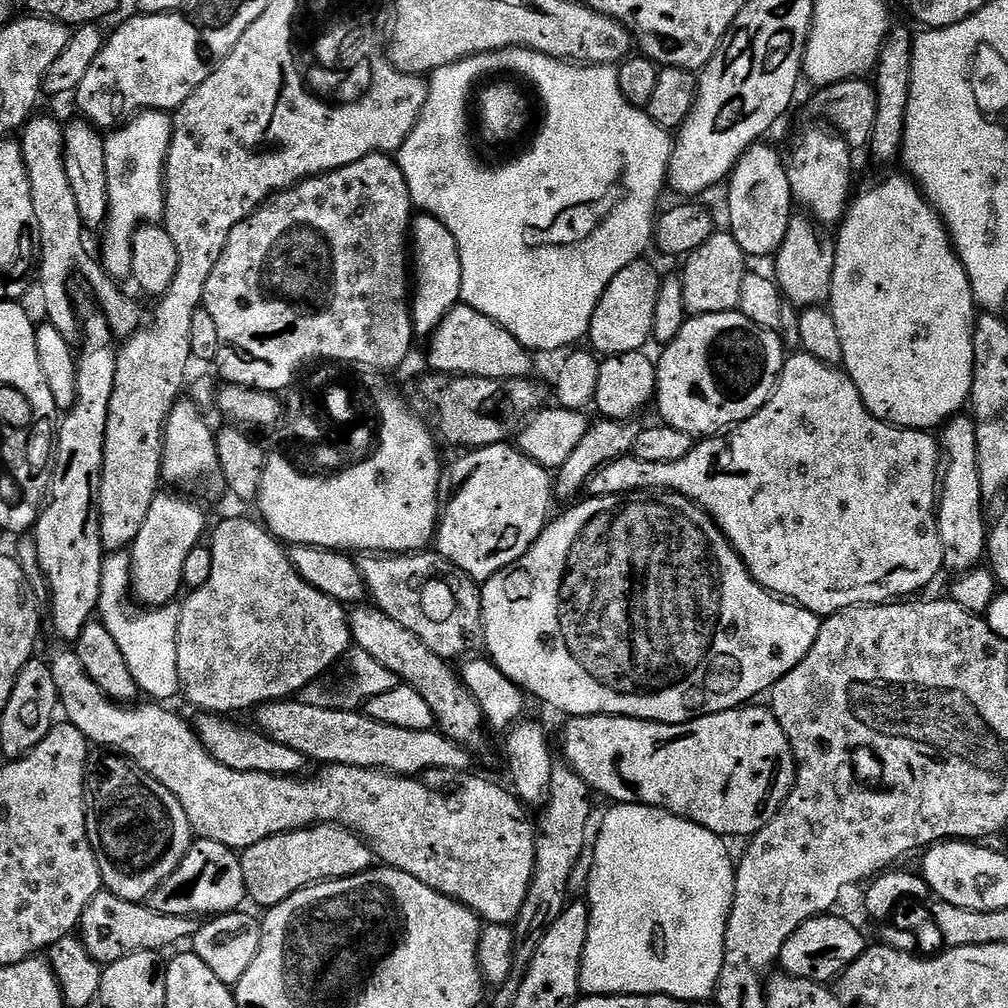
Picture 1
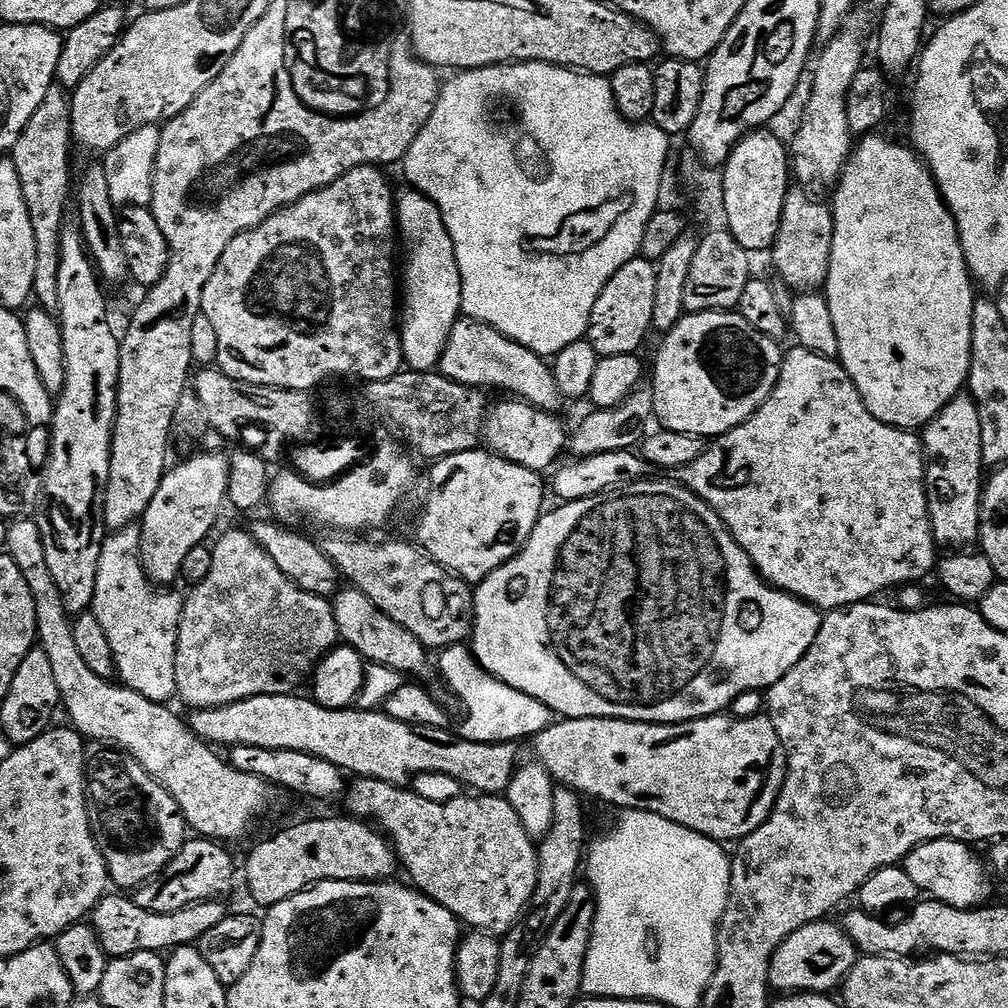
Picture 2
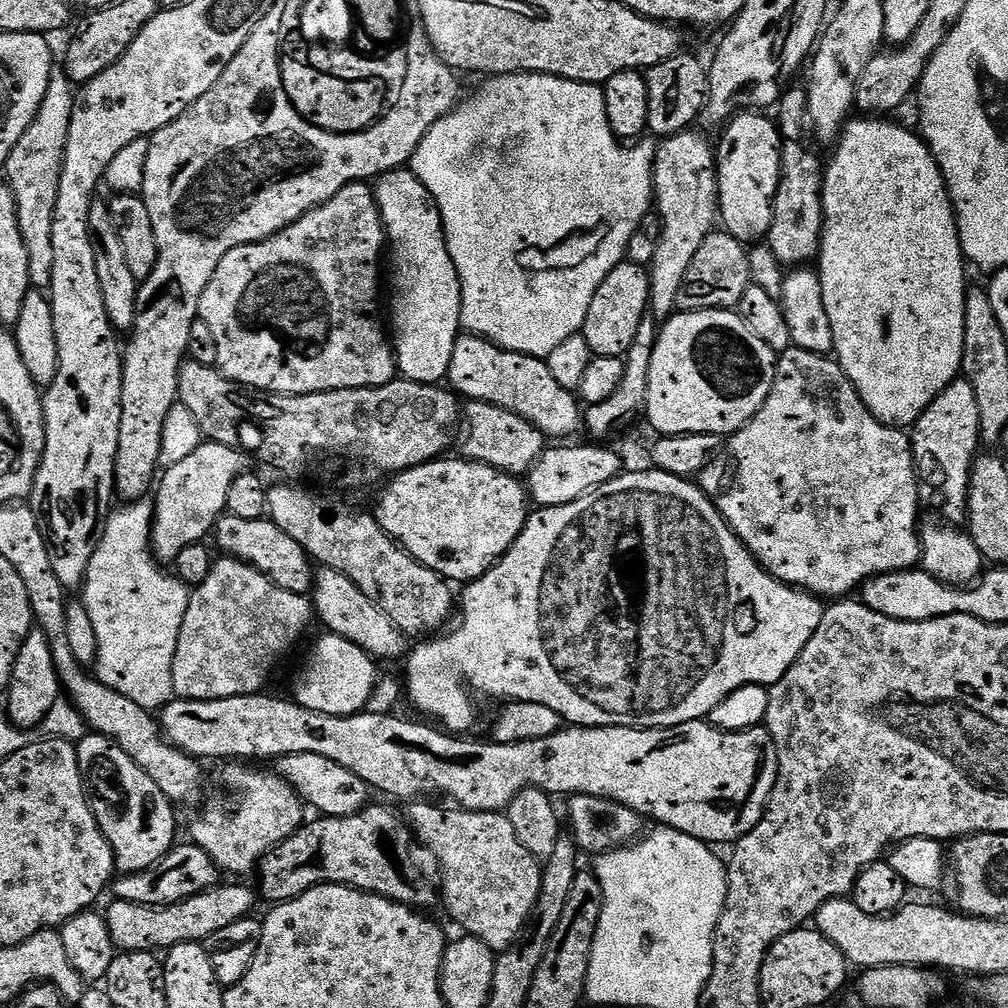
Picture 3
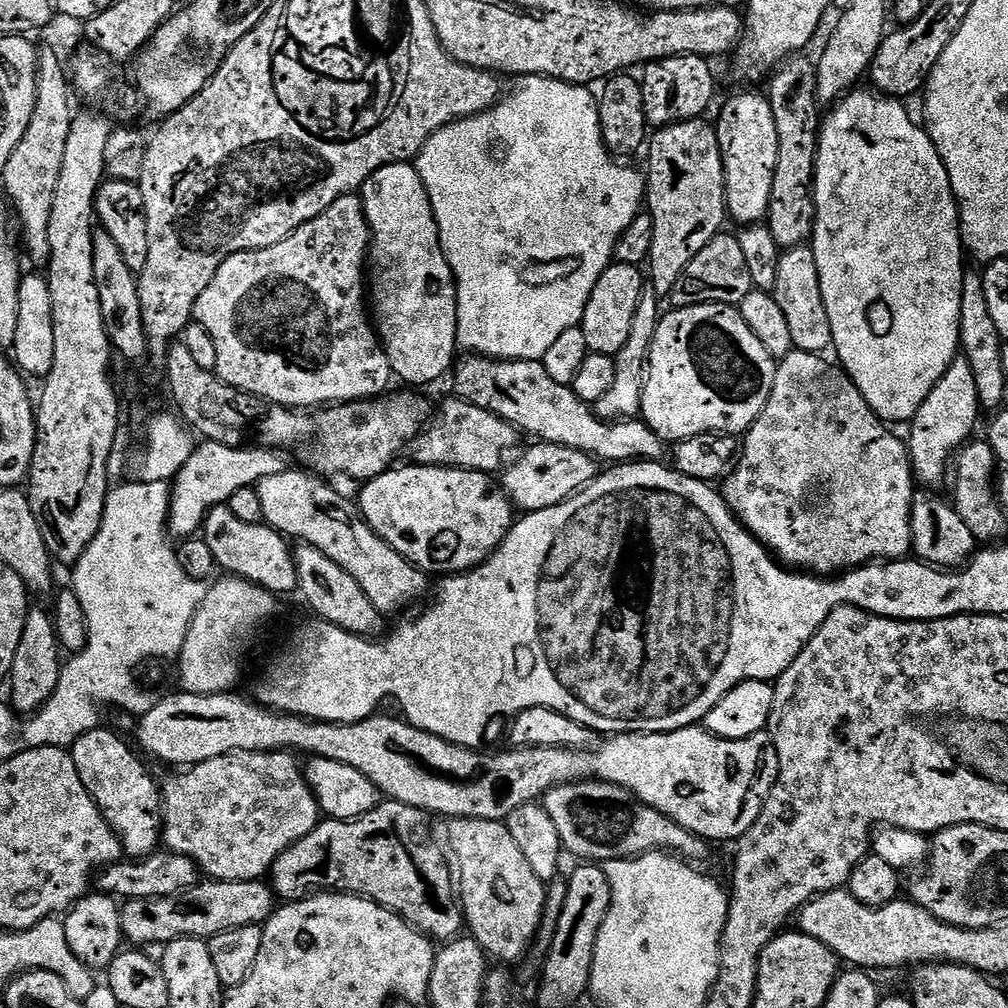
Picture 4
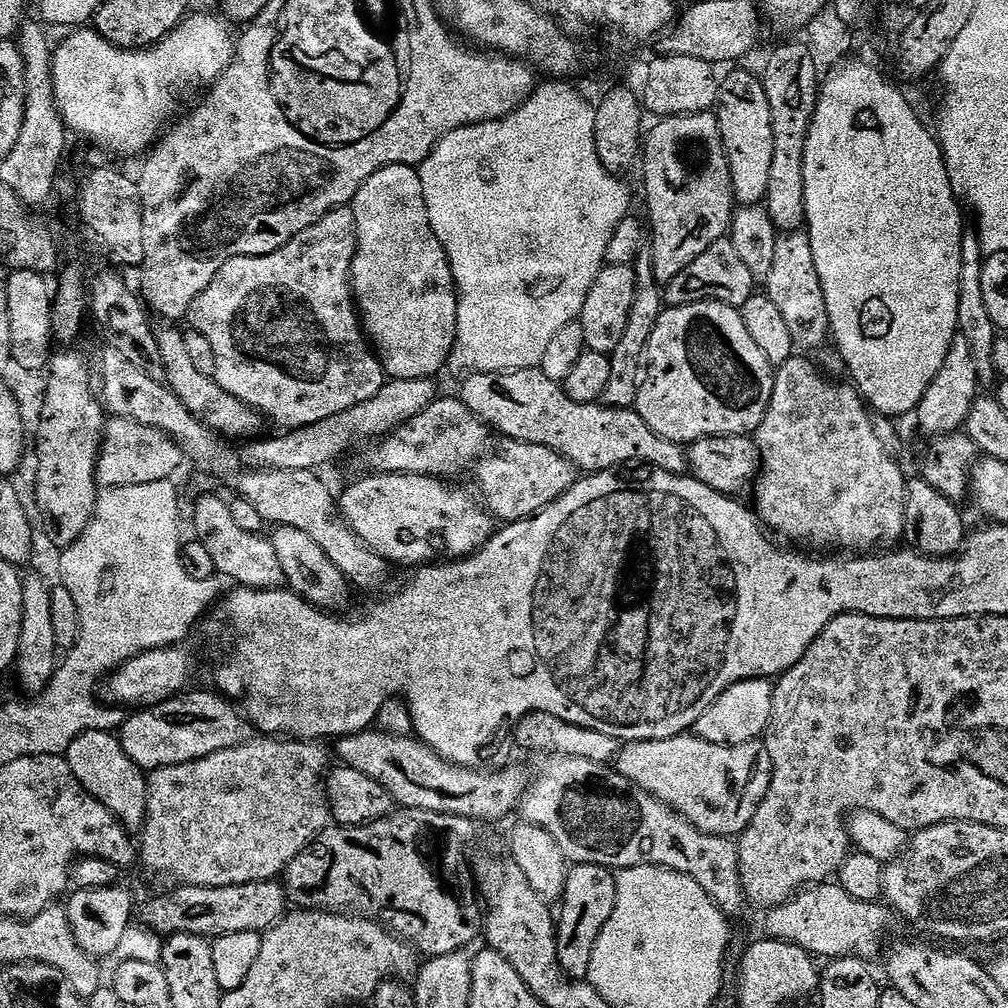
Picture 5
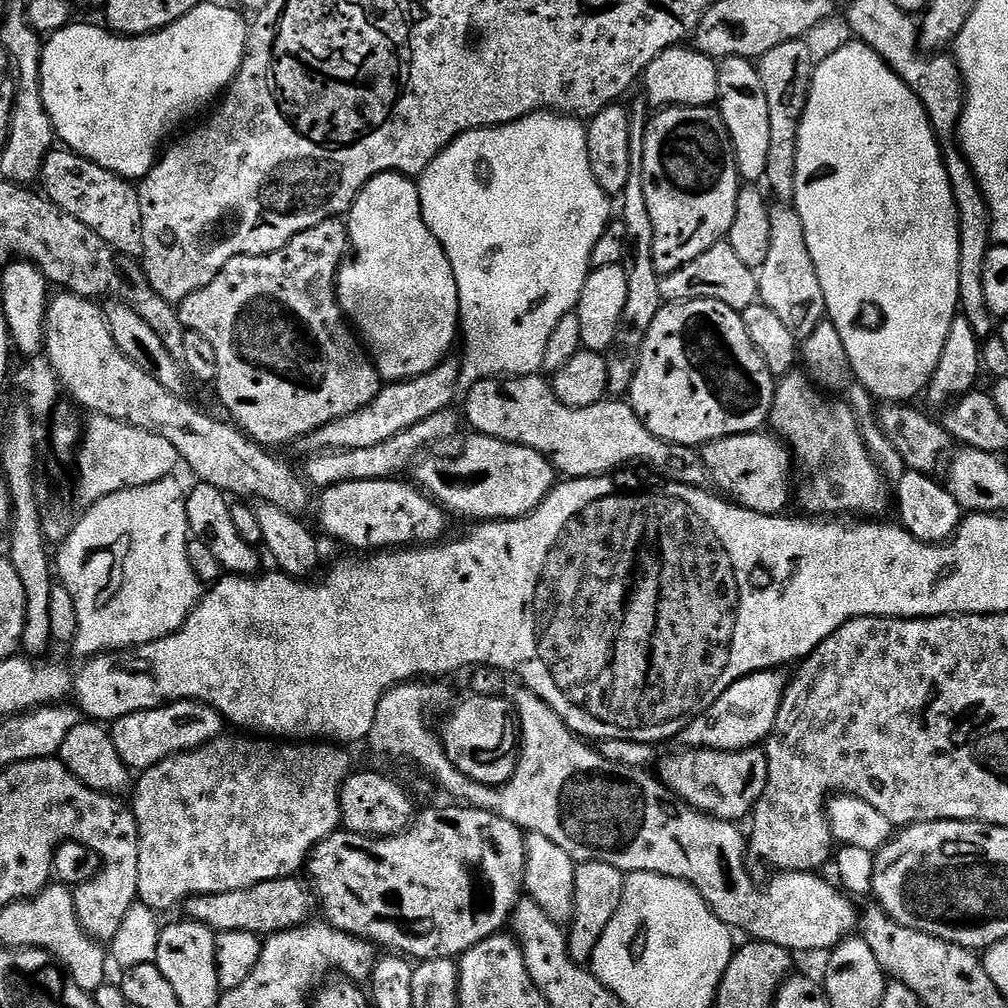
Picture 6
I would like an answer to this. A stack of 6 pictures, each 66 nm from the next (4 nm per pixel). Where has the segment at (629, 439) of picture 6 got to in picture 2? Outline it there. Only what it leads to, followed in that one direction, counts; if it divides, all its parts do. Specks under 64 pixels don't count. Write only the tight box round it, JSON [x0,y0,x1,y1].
[438,318,562,412]

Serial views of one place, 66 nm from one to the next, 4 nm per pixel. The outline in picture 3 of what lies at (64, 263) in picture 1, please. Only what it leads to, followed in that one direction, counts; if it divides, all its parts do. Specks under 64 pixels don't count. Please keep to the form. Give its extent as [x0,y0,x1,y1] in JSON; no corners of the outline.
[2,70,76,290]

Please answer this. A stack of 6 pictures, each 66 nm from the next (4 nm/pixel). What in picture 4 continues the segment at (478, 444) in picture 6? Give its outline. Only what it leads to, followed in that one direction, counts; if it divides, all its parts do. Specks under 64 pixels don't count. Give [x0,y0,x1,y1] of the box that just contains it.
[502,442,598,514]

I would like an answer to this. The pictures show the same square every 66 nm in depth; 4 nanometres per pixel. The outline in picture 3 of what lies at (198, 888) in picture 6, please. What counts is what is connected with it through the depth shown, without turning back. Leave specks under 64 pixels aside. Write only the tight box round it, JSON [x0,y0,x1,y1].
[191,762,306,873]

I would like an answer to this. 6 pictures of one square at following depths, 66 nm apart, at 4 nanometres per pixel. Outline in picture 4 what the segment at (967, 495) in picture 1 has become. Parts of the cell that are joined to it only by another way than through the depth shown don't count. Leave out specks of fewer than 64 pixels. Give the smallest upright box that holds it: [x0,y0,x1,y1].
[906,358,982,490]

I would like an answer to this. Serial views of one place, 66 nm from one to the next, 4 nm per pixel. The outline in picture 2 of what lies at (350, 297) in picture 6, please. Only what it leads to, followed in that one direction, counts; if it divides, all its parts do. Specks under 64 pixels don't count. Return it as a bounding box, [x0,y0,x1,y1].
[396,190,462,372]

